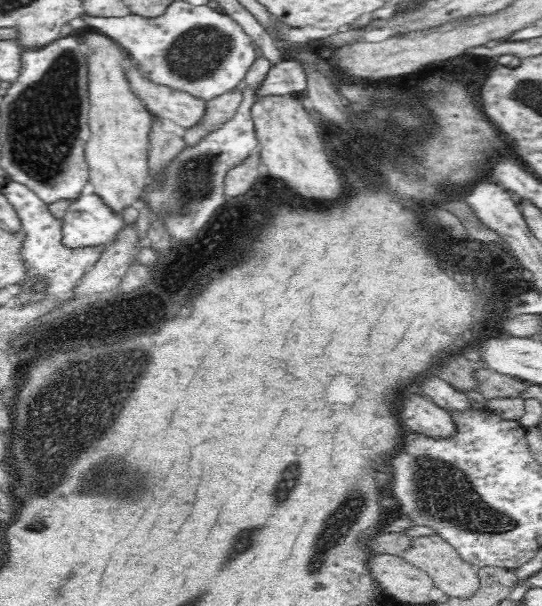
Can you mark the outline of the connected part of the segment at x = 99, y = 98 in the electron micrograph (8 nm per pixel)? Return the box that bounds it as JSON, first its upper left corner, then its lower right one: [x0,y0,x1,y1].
[83,32,155,217]

